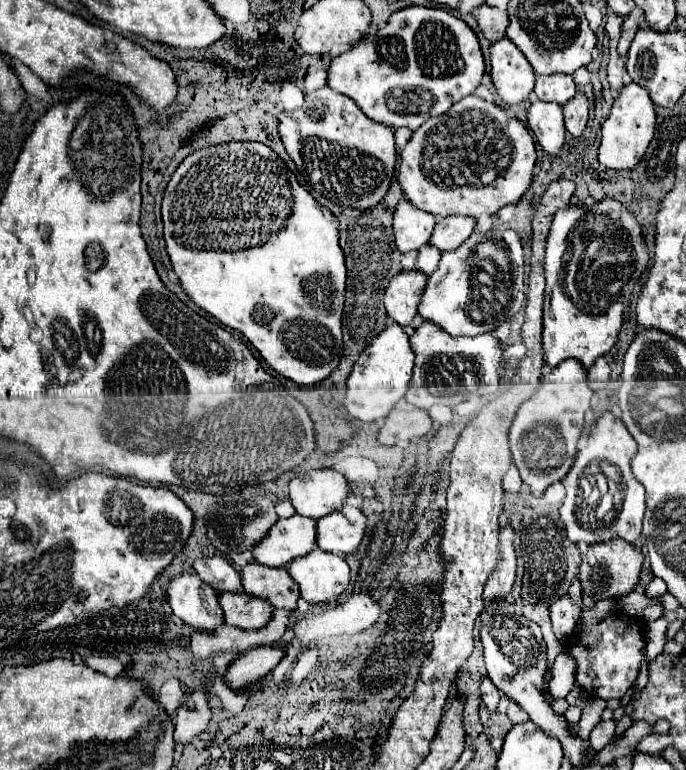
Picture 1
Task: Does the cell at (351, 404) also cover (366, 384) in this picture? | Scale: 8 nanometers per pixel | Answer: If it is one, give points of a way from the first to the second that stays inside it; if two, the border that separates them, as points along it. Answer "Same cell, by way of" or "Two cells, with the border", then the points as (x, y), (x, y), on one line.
Same cell, by way of (357, 395)

